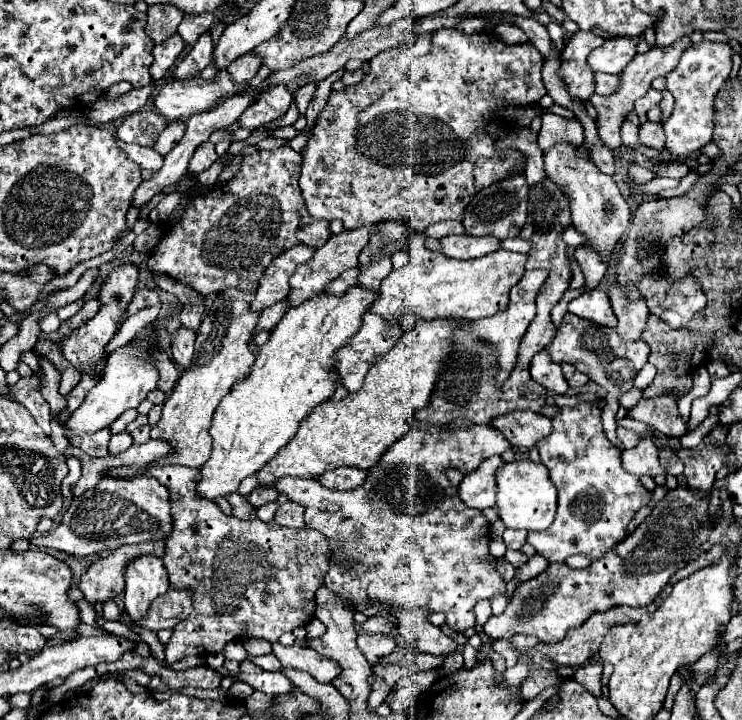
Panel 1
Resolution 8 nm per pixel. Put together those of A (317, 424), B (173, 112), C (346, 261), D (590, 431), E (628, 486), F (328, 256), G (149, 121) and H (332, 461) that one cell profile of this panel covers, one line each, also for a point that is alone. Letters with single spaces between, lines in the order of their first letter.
A H
B
C F
D E
G

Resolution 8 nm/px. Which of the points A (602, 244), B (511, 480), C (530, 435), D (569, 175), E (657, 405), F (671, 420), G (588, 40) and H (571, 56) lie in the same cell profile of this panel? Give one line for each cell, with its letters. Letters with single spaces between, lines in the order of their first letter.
A D
B
C
E F
G H

